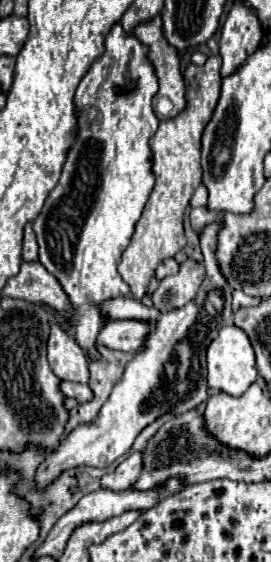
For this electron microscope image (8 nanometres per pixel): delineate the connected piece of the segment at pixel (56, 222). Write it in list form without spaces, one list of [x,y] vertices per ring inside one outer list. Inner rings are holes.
[[[116,24],[106,36],[104,54],[90,66],[88,74],[82,78],[76,90],[76,108],[80,110],[80,134],[68,152],[62,168],[60,182],[46,198],[46,204],[38,218],[34,220],[34,232],[40,246],[40,264],[58,278],[64,292],[72,300],[72,314],[68,314],[68,324],[64,330],[72,330],[76,342],[88,350],[90,358],[98,358],[96,334],[106,324],[96,304],[108,298],[128,296],[130,288],[118,274],[118,260],[122,248],[128,246],[140,212],[148,200],[154,186],[154,176],[150,172],[150,146],[148,140],[158,130],[158,118],[152,110],[152,98],[158,92],[158,78],[148,60],[148,48],[132,34],[126,34],[120,24]],[[114,86],[134,86],[130,94],[118,96]]]

